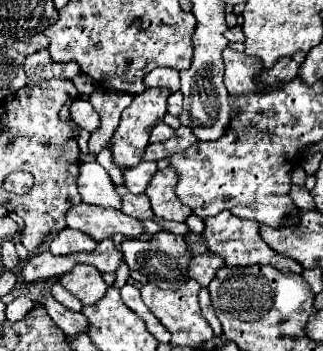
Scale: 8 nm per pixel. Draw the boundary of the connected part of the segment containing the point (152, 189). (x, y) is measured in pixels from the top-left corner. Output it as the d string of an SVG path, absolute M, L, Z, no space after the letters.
M167 167L167 171L157 171L153 175L145 189L145 195L151 201L153 213L161 219L185 221L185 217L191 215L191 209L179 203L179 197L175 195L175 171L171 171L171 167Z

